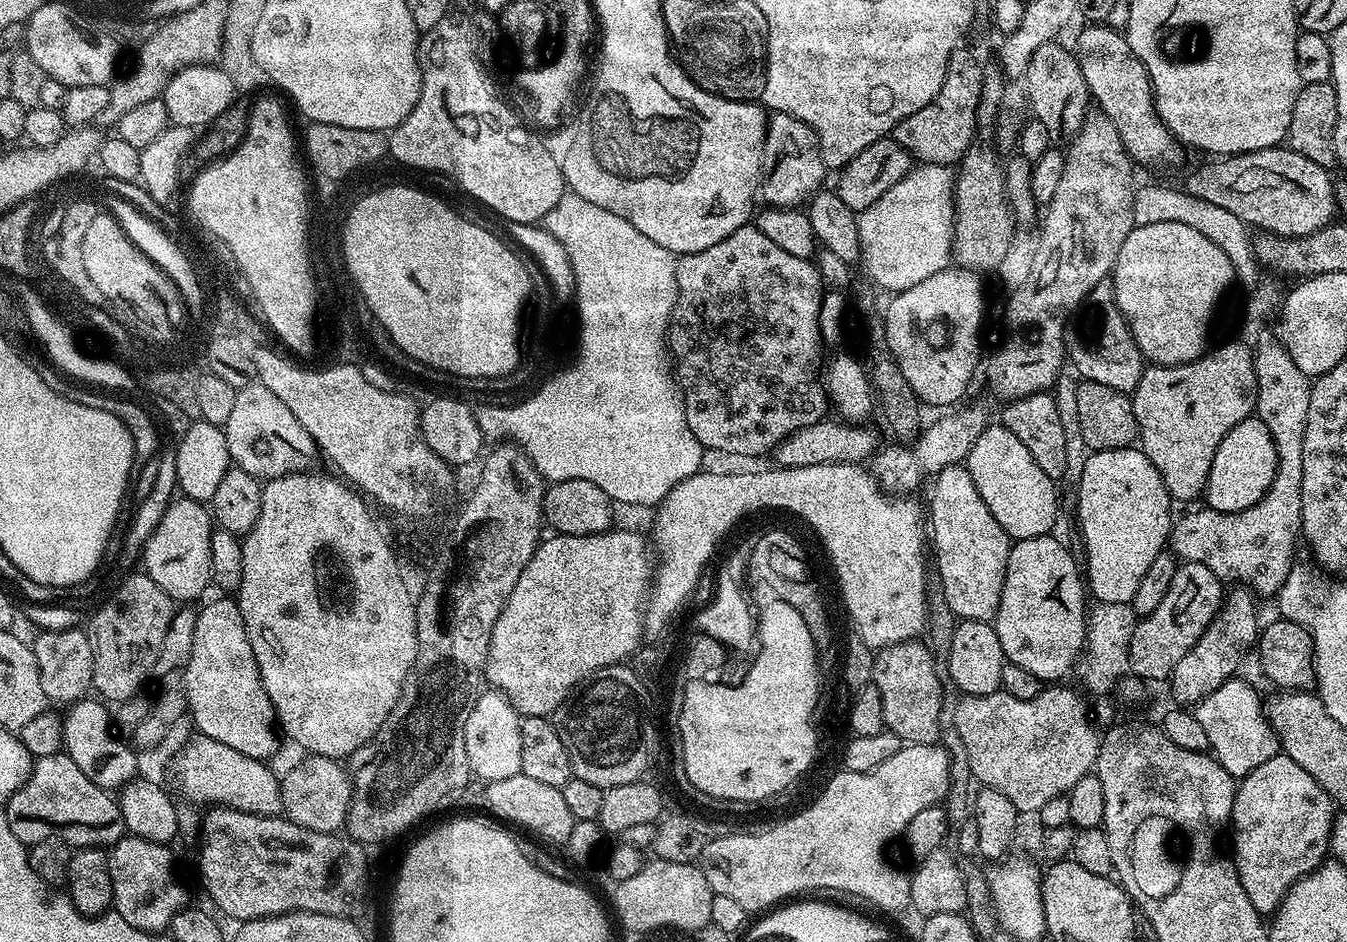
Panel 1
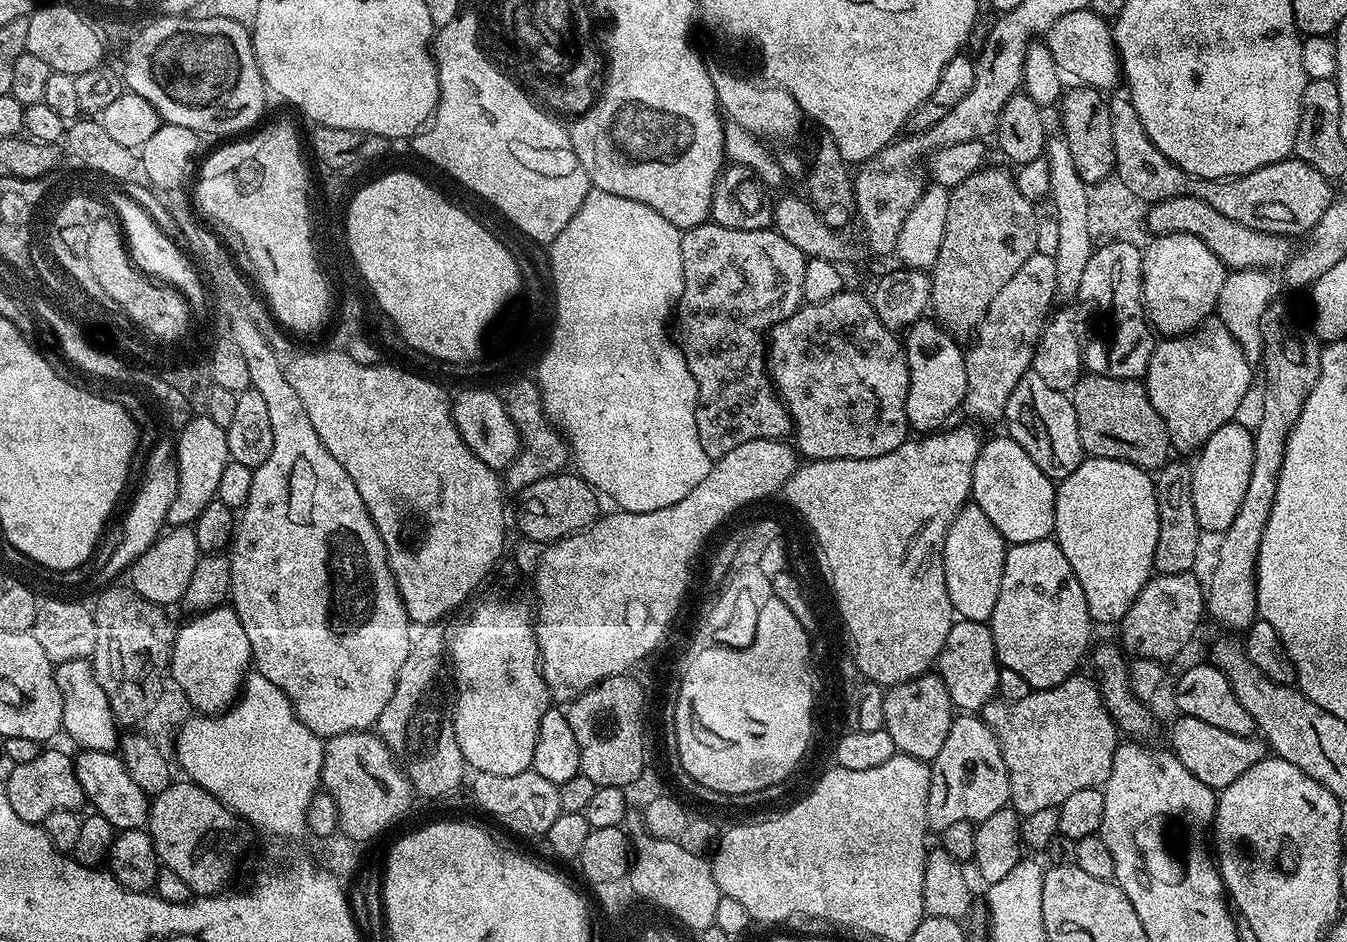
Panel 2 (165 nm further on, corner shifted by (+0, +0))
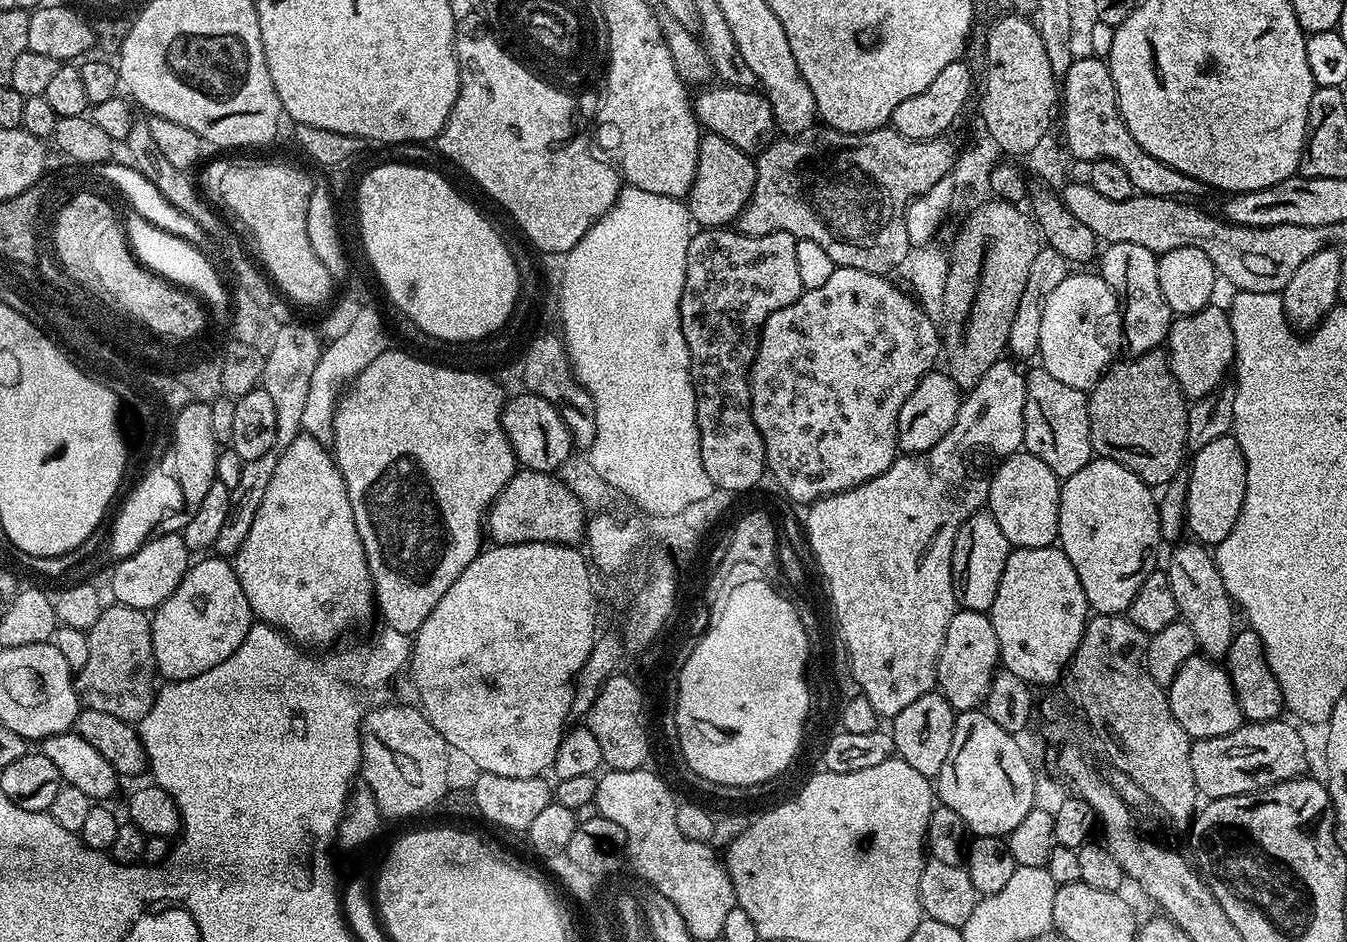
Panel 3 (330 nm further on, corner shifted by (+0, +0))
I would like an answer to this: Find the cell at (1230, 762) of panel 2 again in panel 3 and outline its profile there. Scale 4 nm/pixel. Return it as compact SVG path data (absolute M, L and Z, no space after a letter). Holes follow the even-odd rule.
M1285 719L1246 722L1230 734L1193 741L1190 766L1197 791L1205 799L1217 800L1258 792L1280 781L1299 779L1308 766L1308 752L1299 730Z

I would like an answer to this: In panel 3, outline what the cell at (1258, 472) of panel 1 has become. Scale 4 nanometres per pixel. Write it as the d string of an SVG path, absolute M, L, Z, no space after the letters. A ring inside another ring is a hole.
M1229 434L1222 438L1214 438L1214 442L1195 449L1192 469L1186 472L1188 478L1188 497L1186 498L1186 528L1193 532L1195 539L1205 546L1221 544L1230 534L1234 522L1238 522L1238 514L1242 510L1242 502L1246 494L1246 458L1242 458L1242 446L1238 446L1236 437Z

